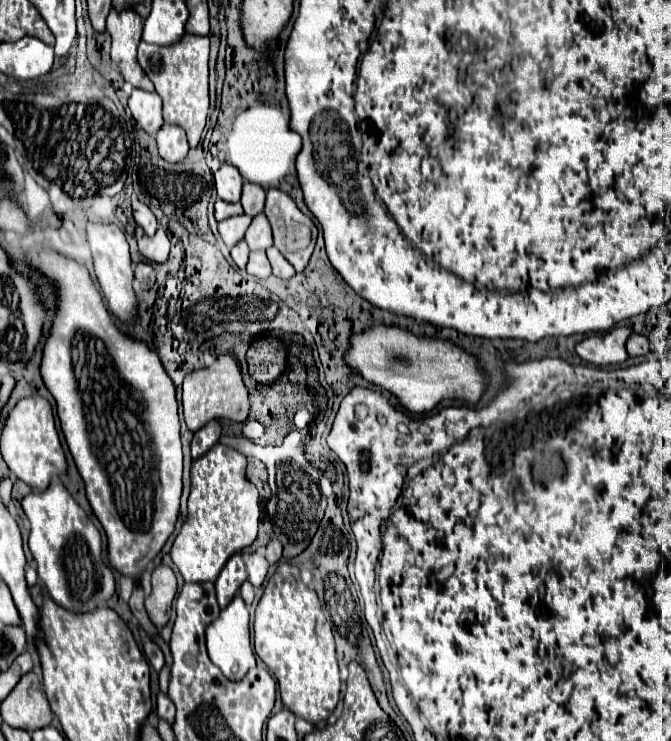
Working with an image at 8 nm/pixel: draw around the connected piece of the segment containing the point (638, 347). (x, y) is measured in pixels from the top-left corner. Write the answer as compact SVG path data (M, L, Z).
M633 333L627 339L627 353L629 357L643 357L649 353L649 339L645 335L637 335Z

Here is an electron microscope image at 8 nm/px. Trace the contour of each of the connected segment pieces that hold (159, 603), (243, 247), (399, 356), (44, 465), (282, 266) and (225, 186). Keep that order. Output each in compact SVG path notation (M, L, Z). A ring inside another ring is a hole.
M157 565L151 575L151 595L145 599L145 609L149 619L157 629L169 621L169 611L177 593L177 579L171 567Z
M245 241L237 243L237 245L231 249L231 257L233 257L233 261L237 263L237 267L245 269L245 265L247 265L247 257L249 257L249 247L247 247L247 243L245 243Z
M369 327L369 329L365 331L365 333L361 333L361 335L353 335L353 337L351 337L351 349L349 349L349 351L347 351L347 355L345 355L345 363L349 365L349 369L351 369L351 371L355 371L355 373L361 373L361 375L363 375L363 379L360 377L360 375L357 375L357 374L355 375L355 377L357 377L357 385L353 385L353 387L361 386L361 387L367 387L371 389L373 387L369 383L373 383L373 385L379 385L379 387L383 387L383 389L387 389L387 391L391 391L391 393L393 393L393 395L395 395L395 397L397 397L397 399L401 401L401 405L403 405L403 407L407 407L407 409L409 409L411 413L423 413L423 411L431 411L431 409L433 409L433 407L435 407L435 405L437 405L437 403L439 403L441 399L450 399L450 400L441 401L438 407L436 408L438 409L437 411L441 410L444 407L448 407L448 403L450 403L451 406L464 405L465 403L464 401L455 400L455 399L465 399L465 401L471 401L471 403L477 403L477 401L479 401L479 397L481 397L481 393L483 393L483 389L485 389L485 379L483 379L483 375L481 375L481 369L479 369L479 365L477 365L477 359L475 359L473 355L469 355L469 353L465 353L465 351L461 351L459 347L455 347L455 345L453 345L453 343L449 343L449 341L441 341L441 339L427 339L427 337L415 337L415 335L411 333L411 331L405 331L405 329L399 329L399 327Z
M31 395L15 405L1 435L1 453L11 473L37 491L45 491L53 477L67 473L67 459L55 427L53 409L45 397Z
M275 247L267 249L267 257L269 257L269 263L271 263L271 269L273 269L275 277L279 277L279 279L291 279L295 275L295 269L291 267L291 263Z
M221 165L221 169L215 173L215 187L223 201L237 203L241 199L241 185L243 177L231 165Z

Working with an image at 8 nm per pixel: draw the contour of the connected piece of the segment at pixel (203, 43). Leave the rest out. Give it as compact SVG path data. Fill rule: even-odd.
M185 35L179 43L169 45L169 47L149 45L145 41L139 43L139 65L143 67L147 77L153 81L155 91L163 99L163 119L165 123L183 127L191 147L197 147L201 133L205 129L207 111L209 111L207 61L209 61L209 37Z

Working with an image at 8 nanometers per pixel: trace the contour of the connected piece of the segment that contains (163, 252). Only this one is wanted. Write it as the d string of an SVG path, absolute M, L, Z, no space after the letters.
M141 227L135 229L135 239L139 243L139 253L151 263L163 263L169 257L169 237L163 229L157 229L153 237L147 237Z

